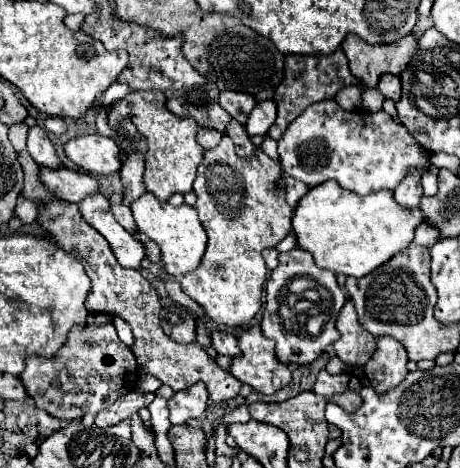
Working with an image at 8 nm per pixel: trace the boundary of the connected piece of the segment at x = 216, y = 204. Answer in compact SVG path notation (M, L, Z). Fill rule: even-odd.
M223 137L217 147L205 151L203 161L197 167L197 177L193 183L193 191L197 195L195 209L207 231L207 249L201 259L201 265L195 271L183 275L181 287L191 299L195 299L205 309L205 313L215 323L225 325L229 329L249 323L261 309L263 283L267 279L267 267L261 257L261 251L267 247L275 247L285 235L291 233L293 209L285 201L281 177L283 171L277 159L271 159L261 149L251 157L239 157L235 153L233 141L227 137Z

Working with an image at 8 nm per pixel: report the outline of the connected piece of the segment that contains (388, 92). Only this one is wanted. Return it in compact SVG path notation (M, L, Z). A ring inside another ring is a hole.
M383 75L383 77L379 79L377 89L379 89L387 99L399 101L399 97L401 97L401 81L399 81L397 75Z

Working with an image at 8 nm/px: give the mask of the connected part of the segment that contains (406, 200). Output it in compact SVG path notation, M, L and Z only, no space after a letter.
M411 173L411 177L405 177L397 189L393 191L393 197L395 201L401 205L401 207L419 207L421 203L421 197L423 197L423 189L421 189L421 173Z

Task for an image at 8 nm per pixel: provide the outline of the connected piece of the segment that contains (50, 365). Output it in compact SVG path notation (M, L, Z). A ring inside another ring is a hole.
M107 323L107 325L101 325L101 327L79 327L75 325L69 335L67 335L67 341L65 345L53 355L53 357L27 357L25 361L25 371L19 375L19 379L23 381L25 385L25 391L27 395L33 399L33 403L47 411L49 415L57 417L57 419L65 419L65 421L71 421L71 419L81 419L85 413L91 413L91 415L97 415L99 411L111 407L119 397L123 397L123 393L129 393L133 387L135 387L135 381L137 381L137 359L135 355L131 353L131 349L127 349L121 339L117 337L117 331L113 327L113 323Z

